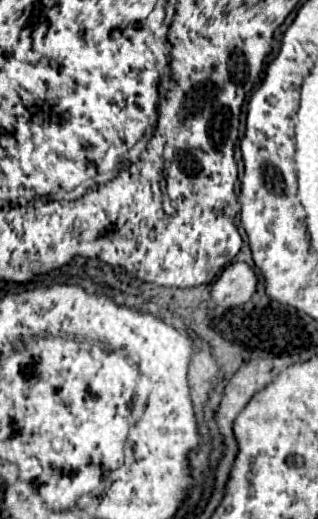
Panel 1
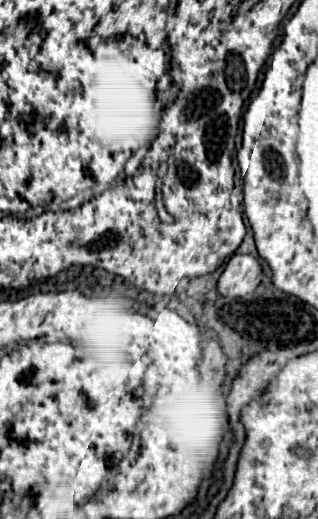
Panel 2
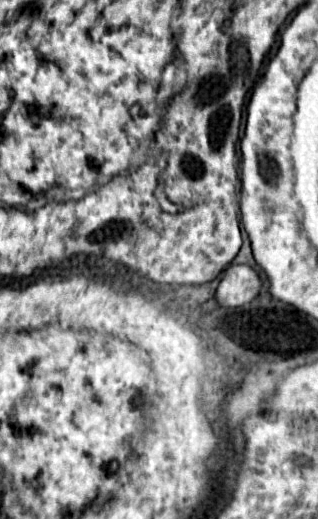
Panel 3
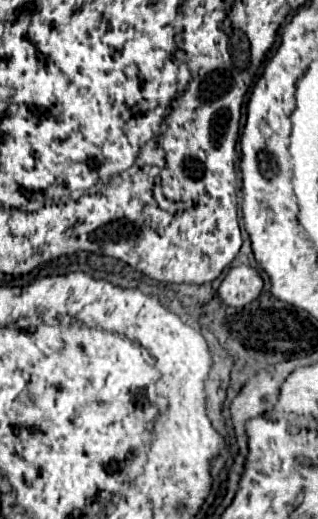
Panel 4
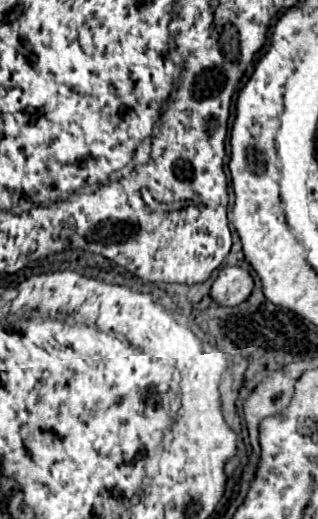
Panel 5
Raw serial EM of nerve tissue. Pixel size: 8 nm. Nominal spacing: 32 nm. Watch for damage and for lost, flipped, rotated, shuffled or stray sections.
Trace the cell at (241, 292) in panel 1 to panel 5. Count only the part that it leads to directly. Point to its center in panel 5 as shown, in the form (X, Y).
(234, 286)

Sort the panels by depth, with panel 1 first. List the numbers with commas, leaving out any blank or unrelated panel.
1, 2, 3, 4, 5

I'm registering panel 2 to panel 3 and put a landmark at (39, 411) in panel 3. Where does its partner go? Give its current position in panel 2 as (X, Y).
(36, 420)

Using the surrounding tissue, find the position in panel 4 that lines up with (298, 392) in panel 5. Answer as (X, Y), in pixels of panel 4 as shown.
(288, 393)

